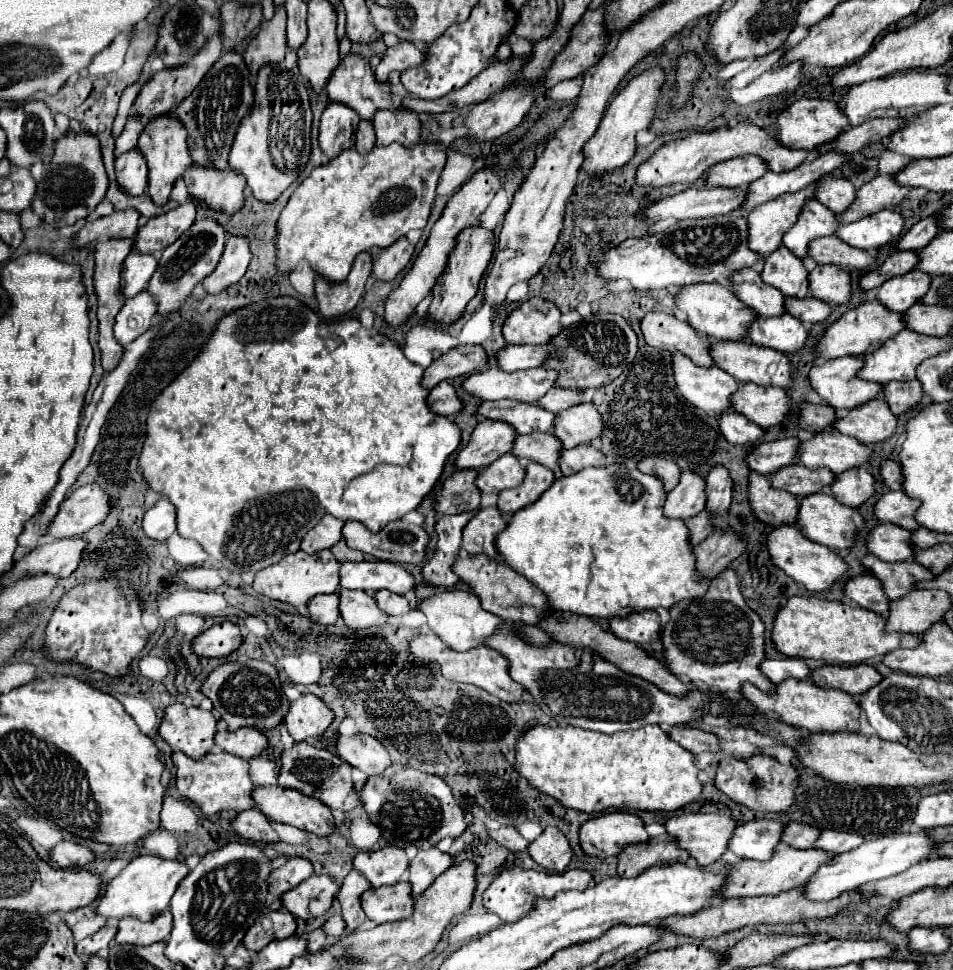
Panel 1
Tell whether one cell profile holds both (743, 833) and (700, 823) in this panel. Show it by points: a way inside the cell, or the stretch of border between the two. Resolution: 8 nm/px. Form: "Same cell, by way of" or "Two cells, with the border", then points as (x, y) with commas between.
Two cells, with the border (727, 849), (728, 842), (731, 840), (732, 837), (732, 832), (740, 822)

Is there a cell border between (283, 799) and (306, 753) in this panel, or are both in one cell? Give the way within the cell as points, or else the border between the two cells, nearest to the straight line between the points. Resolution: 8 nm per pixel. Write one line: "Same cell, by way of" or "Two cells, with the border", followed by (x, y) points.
Two cells, with the border (279, 785), (282, 788), (294, 789), (306, 796), (321, 800), (321, 803), (329, 806), (335, 813)

